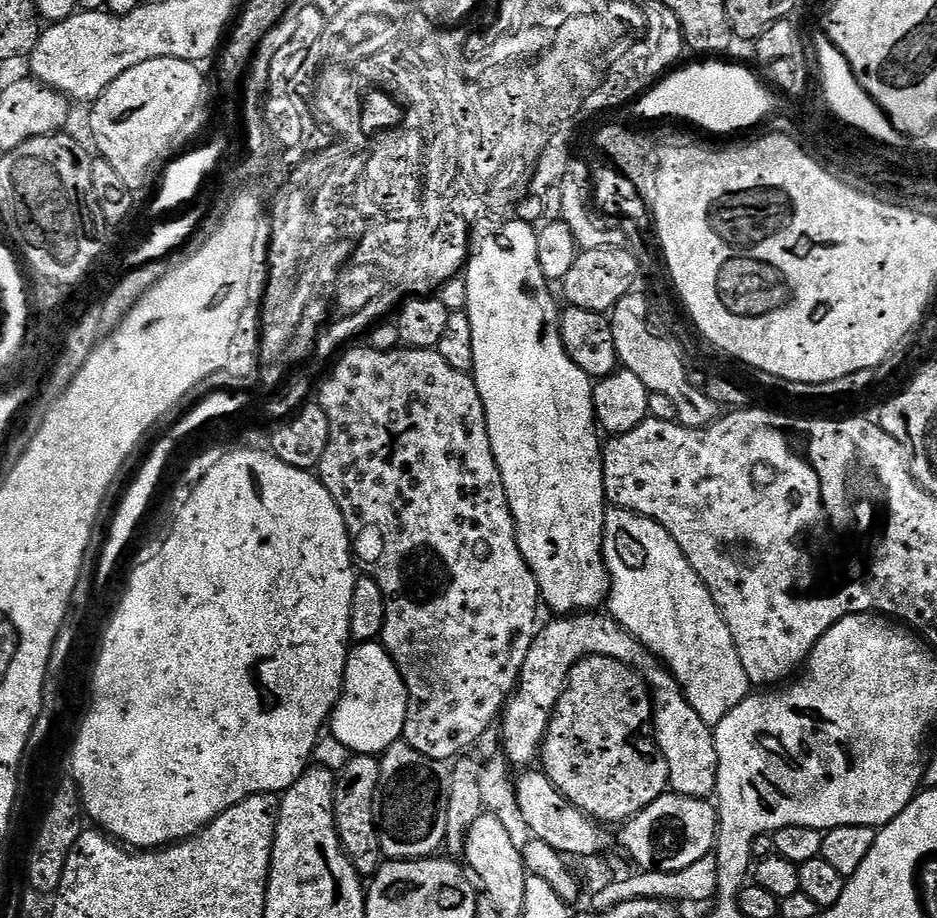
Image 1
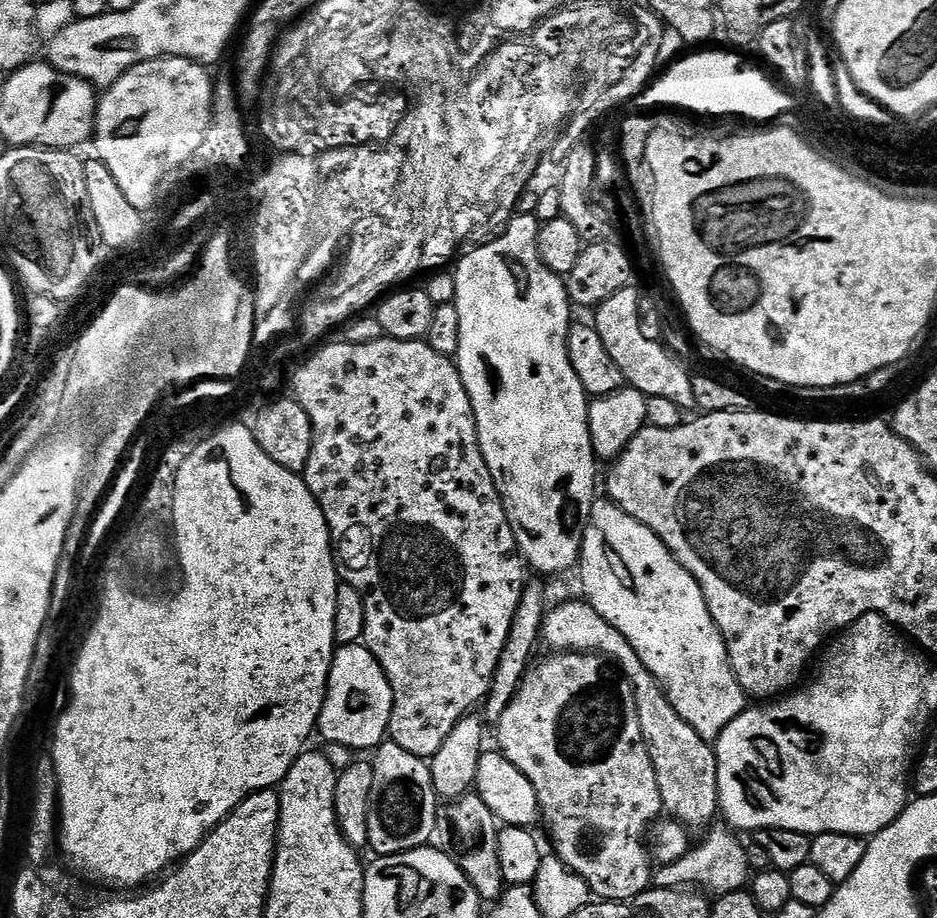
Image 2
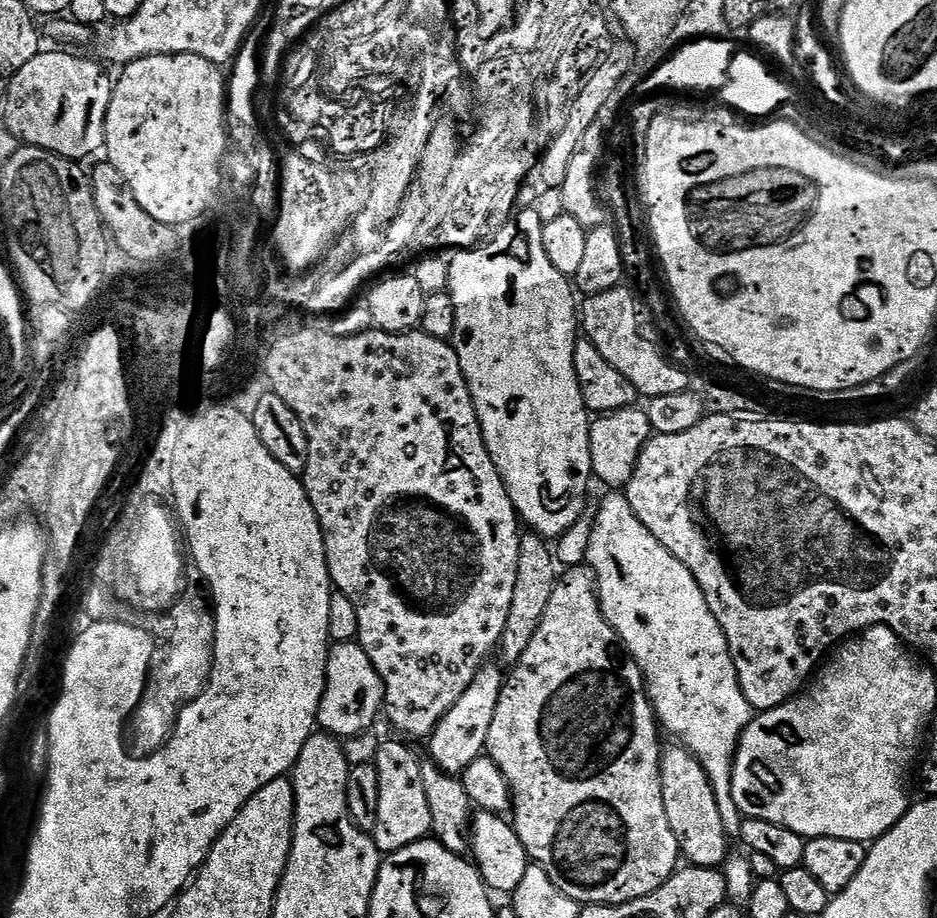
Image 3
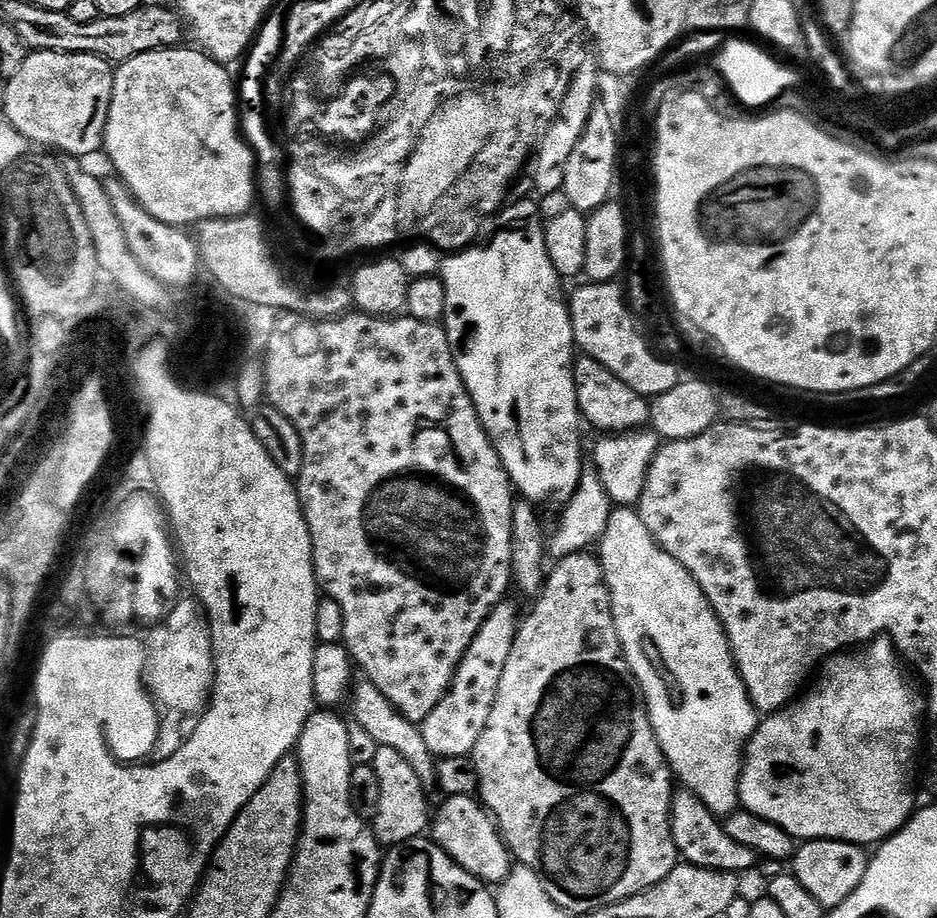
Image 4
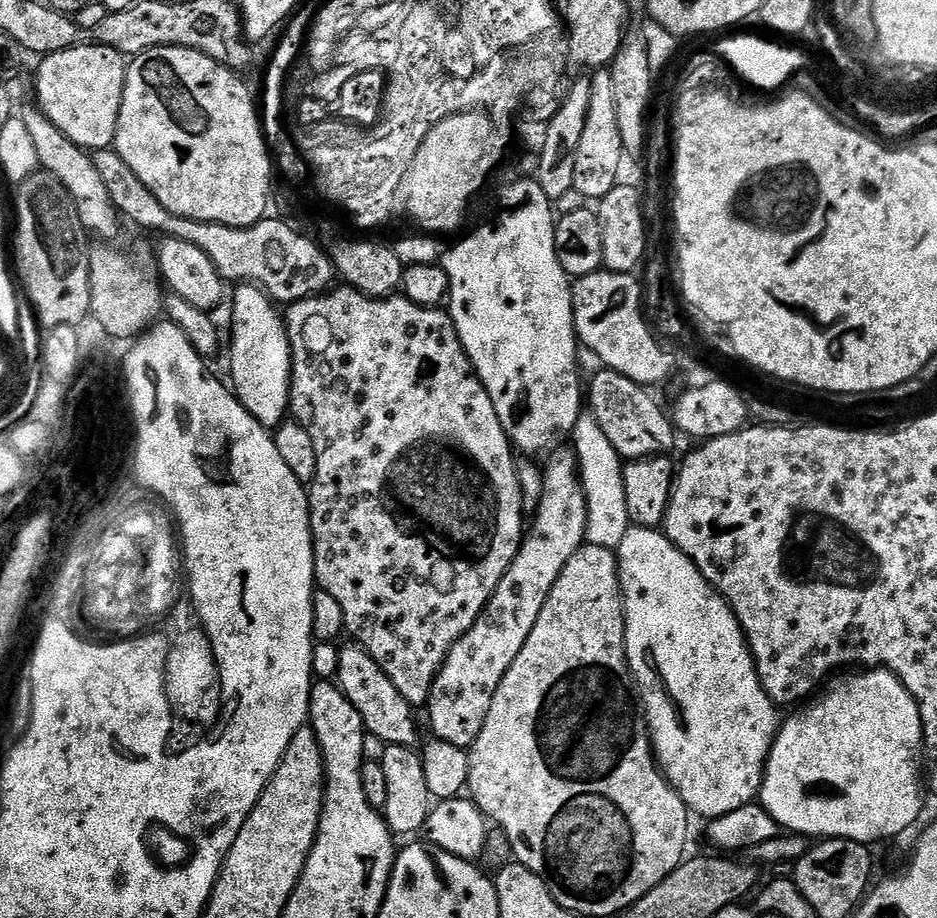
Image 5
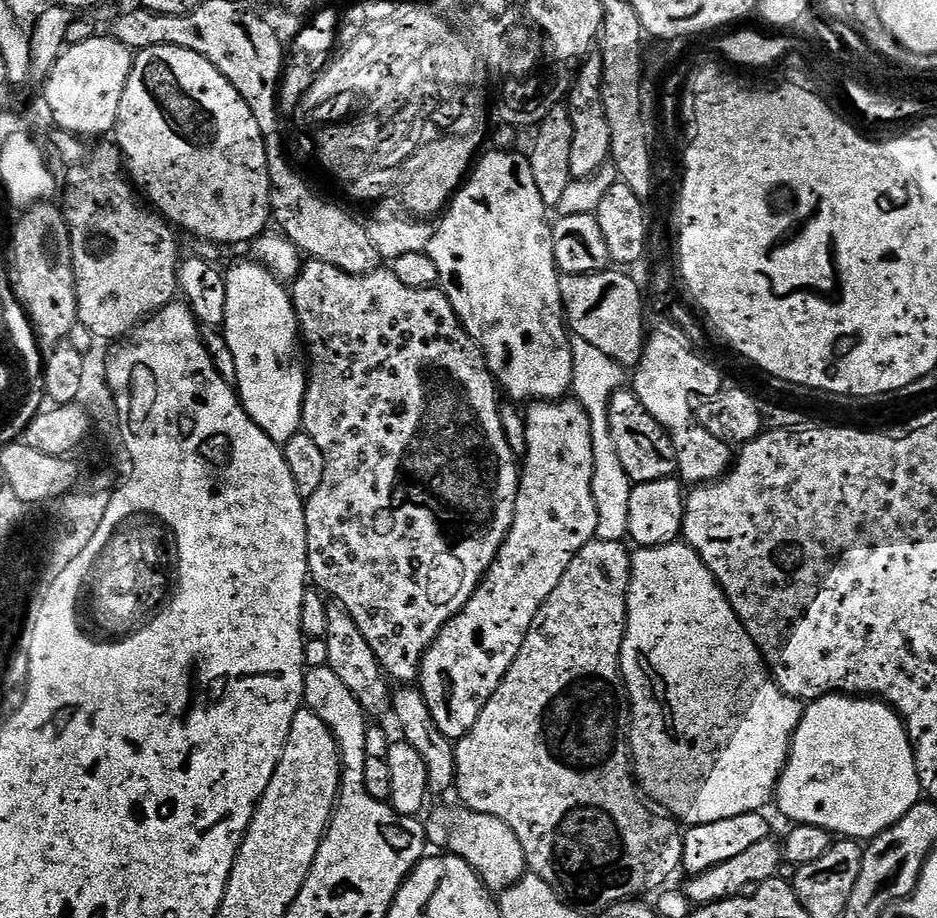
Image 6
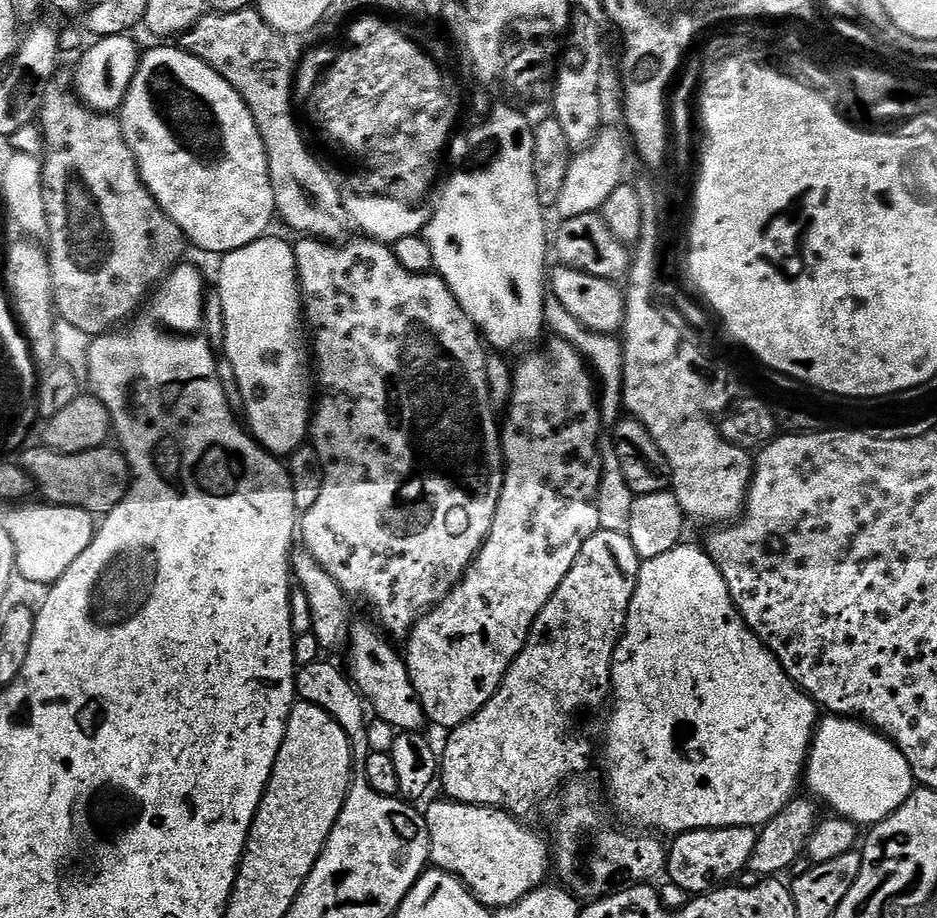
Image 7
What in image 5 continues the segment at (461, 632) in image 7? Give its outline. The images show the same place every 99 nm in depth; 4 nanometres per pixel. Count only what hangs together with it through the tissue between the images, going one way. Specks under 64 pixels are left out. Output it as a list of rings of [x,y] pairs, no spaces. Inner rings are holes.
[[[567,447],[559,448],[547,457],[548,461],[543,461],[544,485],[541,501],[538,502],[537,510],[527,525],[514,562],[510,562],[502,582],[498,582],[490,602],[484,607],[474,626],[470,626],[468,633],[458,638],[458,642],[454,642],[432,684],[426,705],[428,720],[432,723],[431,735],[442,742],[450,742],[450,746],[458,746],[465,750],[472,747],[482,730],[482,722],[486,722],[486,714],[490,714],[490,702],[494,702],[494,694],[506,670],[510,670],[514,658],[518,658],[526,638],[530,638],[530,630],[534,630],[534,622],[538,622],[538,614],[542,614],[542,606],[546,606],[546,598],[554,582],[558,582],[558,574],[562,574],[566,562],[570,562],[570,558],[574,558],[574,554],[586,543],[584,534],[588,511],[586,498],[580,486],[576,454]]]

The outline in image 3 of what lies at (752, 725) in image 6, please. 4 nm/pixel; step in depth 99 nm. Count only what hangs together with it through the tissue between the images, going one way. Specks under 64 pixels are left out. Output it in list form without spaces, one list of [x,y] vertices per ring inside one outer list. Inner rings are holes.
[[[612,490],[594,512],[592,537],[588,547],[587,567],[596,577],[596,590],[600,597],[600,609],[609,629],[620,635],[622,643],[628,647],[645,688],[648,690],[648,703],[665,733],[677,736],[679,743],[698,758],[698,762],[706,770],[712,783],[712,793],[716,796],[718,806],[722,810],[722,826],[726,826],[729,837],[740,835],[742,817],[738,810],[738,802],[734,802],[732,793],[732,767],[736,761],[736,747],[740,745],[740,736],[752,721],[754,709],[746,702],[746,694],[742,694],[738,674],[734,670],[734,662],[730,658],[730,650],[726,642],[726,634],[722,634],[722,626],[714,618],[710,606],[706,602],[704,592],[698,586],[694,574],[634,514],[627,495],[620,490]]]

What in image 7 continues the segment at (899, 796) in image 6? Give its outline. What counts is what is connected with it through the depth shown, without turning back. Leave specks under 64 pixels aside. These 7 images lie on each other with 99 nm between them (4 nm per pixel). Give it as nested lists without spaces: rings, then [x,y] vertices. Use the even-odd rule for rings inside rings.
[[[826,716],[816,727],[810,755],[805,765],[804,782],[815,799],[820,798],[828,804],[835,815],[851,820],[857,826],[873,826],[887,819],[908,798],[914,789],[912,767],[906,762],[905,755],[898,750],[895,743],[881,735],[874,728],[849,717]]]

